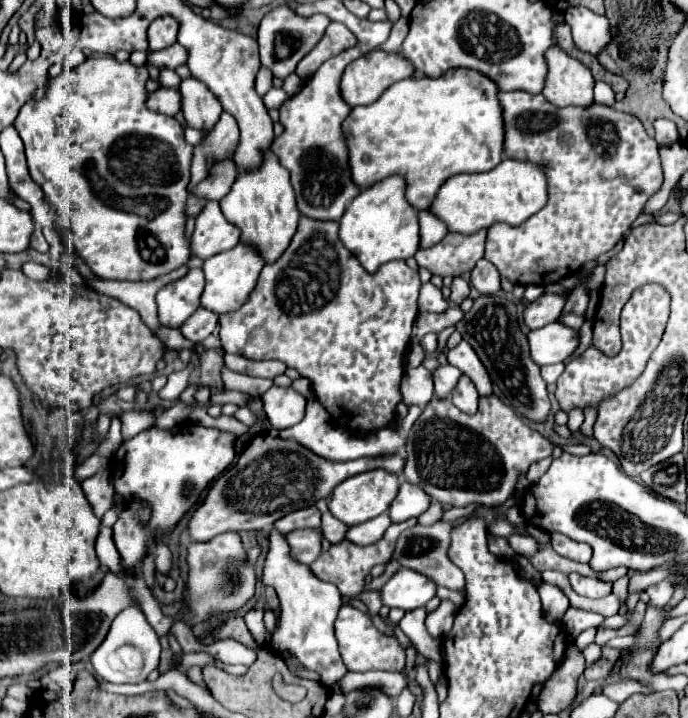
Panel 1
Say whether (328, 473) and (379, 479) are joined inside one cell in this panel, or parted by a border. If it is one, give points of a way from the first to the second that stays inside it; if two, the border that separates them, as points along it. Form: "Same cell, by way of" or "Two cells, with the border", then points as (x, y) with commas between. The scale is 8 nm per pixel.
Two cells, with the border (328, 499), (331, 497), (333, 490), (342, 481), (363, 472), (383, 469), (391, 474), (400, 476)

